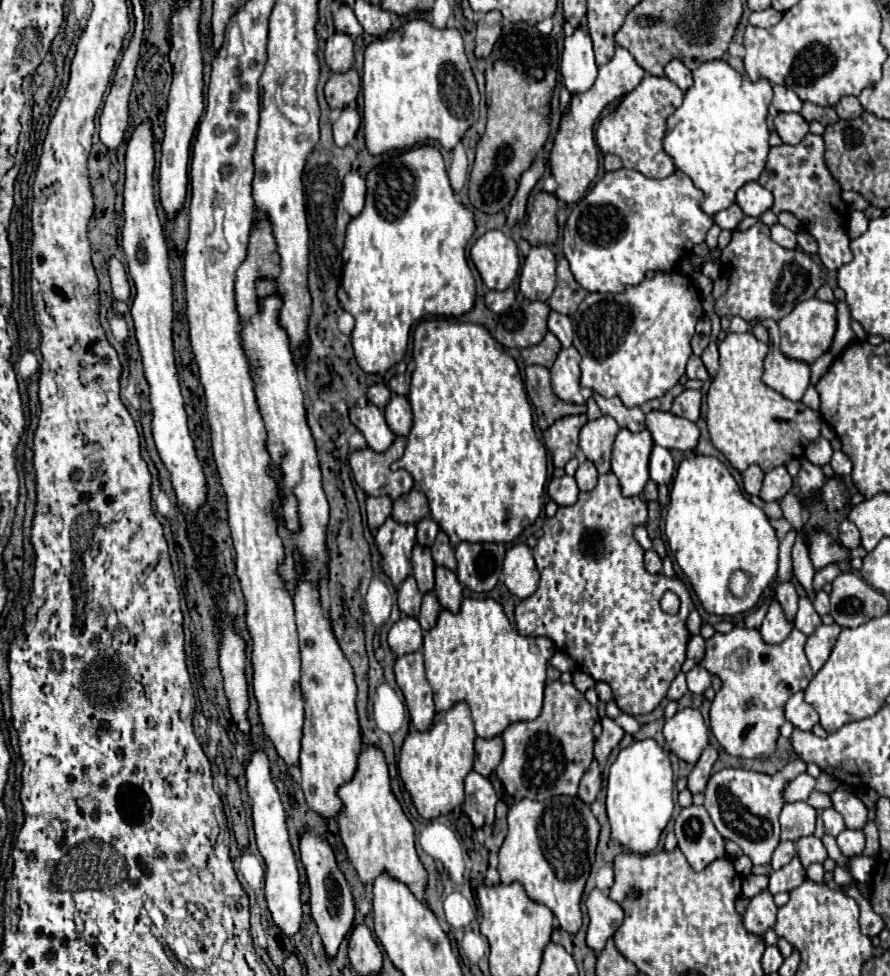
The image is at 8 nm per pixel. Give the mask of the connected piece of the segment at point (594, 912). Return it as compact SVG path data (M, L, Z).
M594 888L586 898L586 908L590 916L590 926L586 934L586 944L598 954L604 950L604 944L610 936L614 936L616 928L622 924L624 912L620 904L608 898L606 892Z

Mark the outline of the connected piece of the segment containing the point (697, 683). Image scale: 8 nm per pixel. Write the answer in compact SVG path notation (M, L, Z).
M696 664L696 666L686 674L686 682L688 682L688 690L690 690L690 692L694 692L694 694L704 694L704 690L710 686L710 672Z

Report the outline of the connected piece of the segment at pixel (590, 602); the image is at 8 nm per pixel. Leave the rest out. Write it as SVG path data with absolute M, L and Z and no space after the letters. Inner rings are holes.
M612 472L600 474L594 490L580 492L576 504L560 506L556 516L544 522L544 534L534 548L540 584L530 598L516 606L516 626L522 636L546 636L554 640L556 648L568 654L584 674L594 680L608 682L616 704L622 712L632 716L652 712L666 696L668 686L686 660L686 644L690 638L690 632L686 630L686 616L694 610L692 598L678 578L648 574L644 570L644 548L636 542L634 530L636 526L646 524L646 502L640 496L622 496L620 482ZM668 590L672 590L682 602L678 616L670 616L660 608L660 600Z

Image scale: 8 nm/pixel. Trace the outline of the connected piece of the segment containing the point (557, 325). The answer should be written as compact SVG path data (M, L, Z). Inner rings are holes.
M552 310L550 316L548 316L548 330L562 342L564 348L572 346L574 330L572 330L572 322L570 322L568 316L564 316L564 314L556 314L556 312Z

